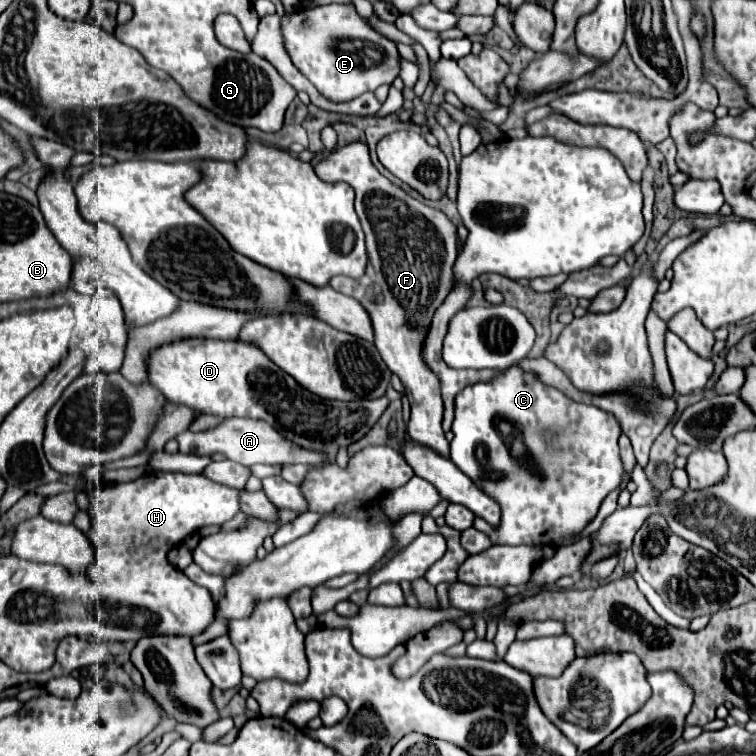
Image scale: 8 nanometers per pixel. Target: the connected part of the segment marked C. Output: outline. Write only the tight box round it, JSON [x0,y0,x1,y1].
[451,368,623,548]

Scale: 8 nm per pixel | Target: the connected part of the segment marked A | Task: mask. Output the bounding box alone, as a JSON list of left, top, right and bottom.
[177,418,333,466]

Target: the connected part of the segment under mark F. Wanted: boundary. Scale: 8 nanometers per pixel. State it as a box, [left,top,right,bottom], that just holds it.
[315,142,457,458]

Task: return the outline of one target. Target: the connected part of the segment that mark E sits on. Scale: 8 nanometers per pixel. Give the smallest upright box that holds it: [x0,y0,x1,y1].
[281,4,401,102]

